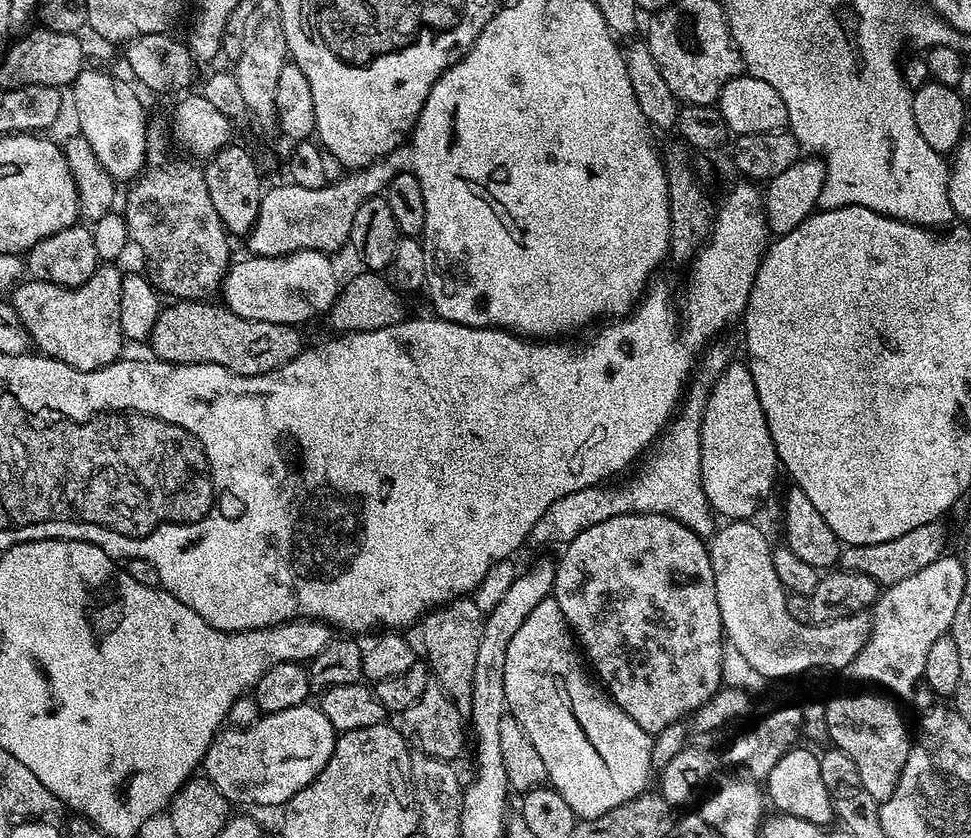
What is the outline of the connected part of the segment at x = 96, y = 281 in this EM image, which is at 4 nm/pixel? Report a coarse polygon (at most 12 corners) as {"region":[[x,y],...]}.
{"region":[[123,275],[28,278],[11,306],[37,353],[83,372],[121,359]]}

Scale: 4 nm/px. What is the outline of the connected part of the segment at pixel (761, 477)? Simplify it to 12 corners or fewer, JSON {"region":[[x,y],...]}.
{"region":[[747,363],[709,394],[701,486],[713,513],[755,517],[778,461]]}

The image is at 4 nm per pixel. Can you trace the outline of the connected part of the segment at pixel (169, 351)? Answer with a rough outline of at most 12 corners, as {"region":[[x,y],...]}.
{"region":[[216,302],[163,307],[157,359],[257,376],[306,347],[295,324]]}

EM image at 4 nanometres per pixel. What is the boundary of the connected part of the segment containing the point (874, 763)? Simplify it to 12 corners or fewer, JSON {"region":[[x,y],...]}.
{"region":[[852,692],[826,704],[826,736],[881,802],[913,741],[898,701]]}

